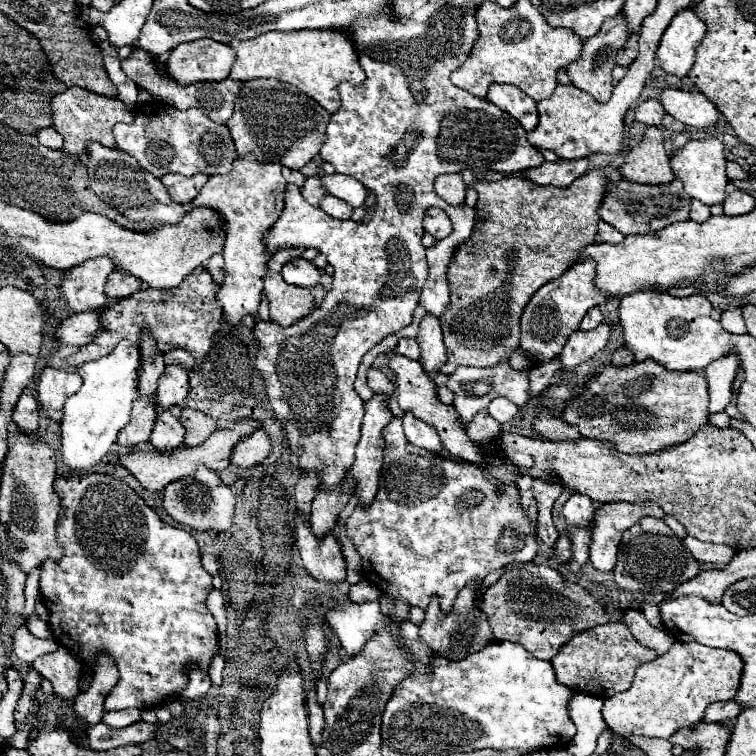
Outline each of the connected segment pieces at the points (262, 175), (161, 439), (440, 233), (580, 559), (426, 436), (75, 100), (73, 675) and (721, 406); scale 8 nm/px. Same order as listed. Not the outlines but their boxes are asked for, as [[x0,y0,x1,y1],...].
[[192,153,286,325],[148,411,186,453],[424,207,452,239],[568,527,590,573],[402,413,442,453],[52,87,134,159],[32,647,82,699],[706,355,738,413]]

